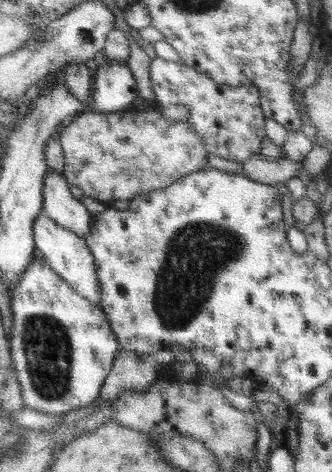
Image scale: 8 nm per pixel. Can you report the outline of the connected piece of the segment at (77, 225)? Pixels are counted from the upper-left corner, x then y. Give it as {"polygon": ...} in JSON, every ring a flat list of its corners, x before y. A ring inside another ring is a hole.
{"polygon":[[49,168,44,175,42,195,44,195,42,214,74,234,81,237,88,234,93,216,79,199,72,196,70,185,64,176]]}

